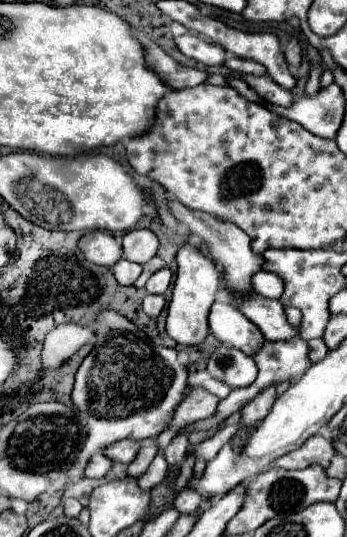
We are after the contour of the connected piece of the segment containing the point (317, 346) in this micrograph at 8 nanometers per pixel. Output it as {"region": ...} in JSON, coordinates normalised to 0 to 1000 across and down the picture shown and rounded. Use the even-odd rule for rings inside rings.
{"region":[[[928,629],[893,633],[893,637],[888,637],[888,648],[893,648],[893,674],[899,674],[899,678],[916,674],[916,670],[928,670],[928,667],[939,663],[939,655],[945,655],[945,648],[939,648],[939,641],[934,641]]]}

